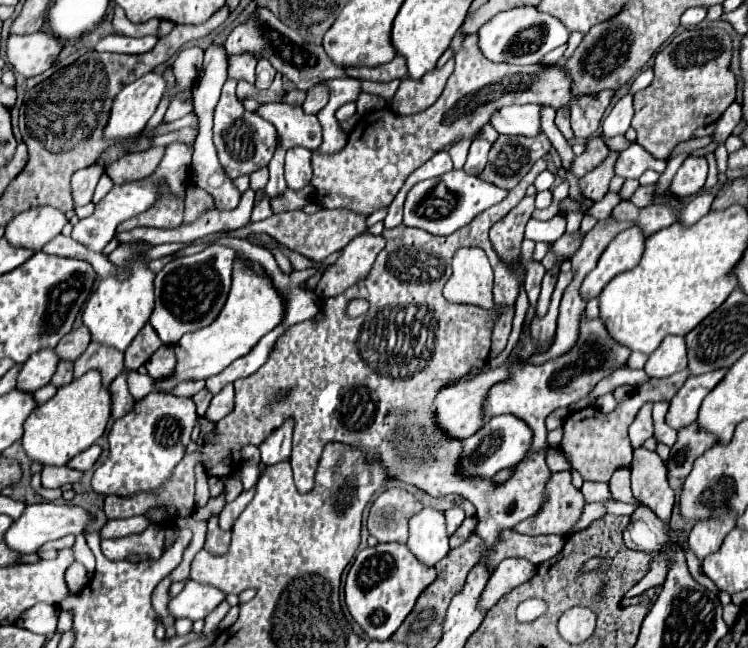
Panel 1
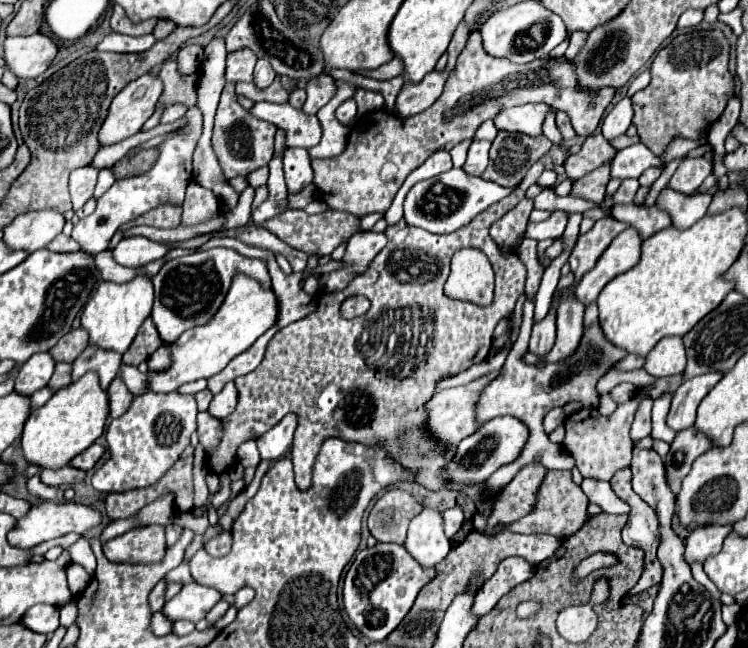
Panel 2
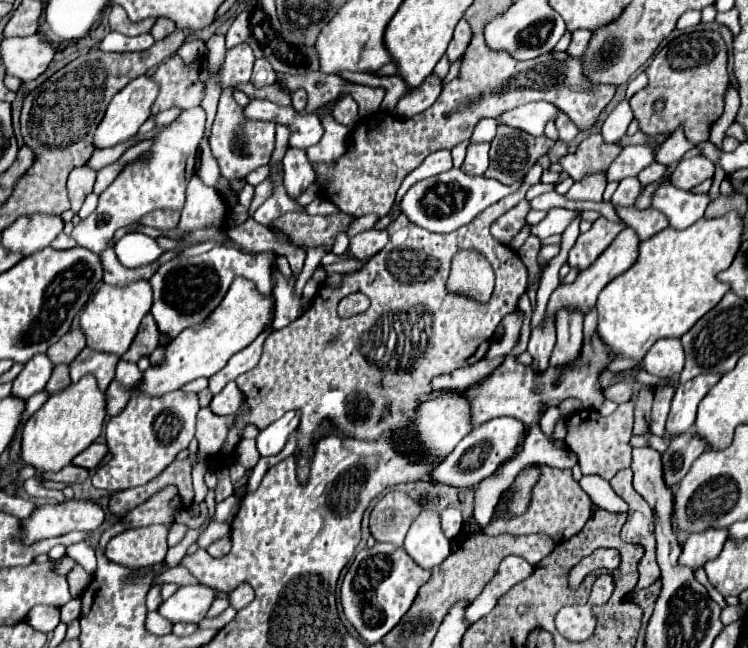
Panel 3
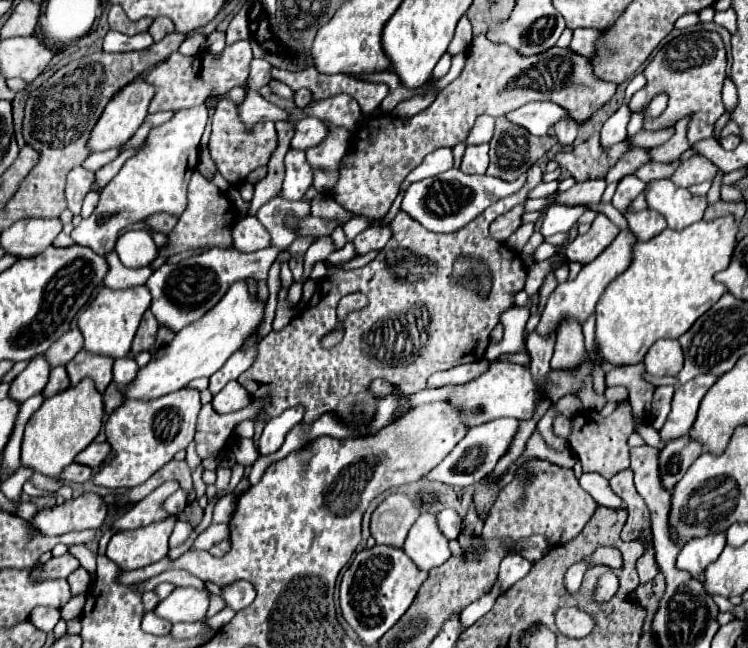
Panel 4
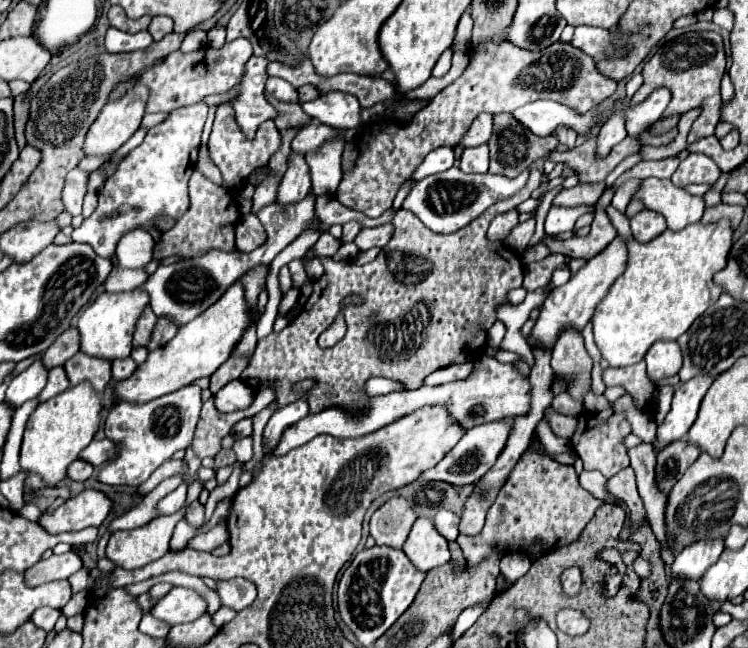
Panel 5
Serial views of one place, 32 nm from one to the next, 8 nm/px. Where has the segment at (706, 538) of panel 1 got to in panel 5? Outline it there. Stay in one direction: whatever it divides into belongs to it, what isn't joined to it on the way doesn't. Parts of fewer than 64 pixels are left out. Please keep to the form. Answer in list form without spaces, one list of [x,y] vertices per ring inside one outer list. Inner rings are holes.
[[[708,540],[708,542],[700,542],[700,544],[690,544],[674,558],[670,572],[672,572],[672,576],[698,580],[704,576],[704,572],[712,564],[716,564],[722,550],[724,550],[722,540]]]

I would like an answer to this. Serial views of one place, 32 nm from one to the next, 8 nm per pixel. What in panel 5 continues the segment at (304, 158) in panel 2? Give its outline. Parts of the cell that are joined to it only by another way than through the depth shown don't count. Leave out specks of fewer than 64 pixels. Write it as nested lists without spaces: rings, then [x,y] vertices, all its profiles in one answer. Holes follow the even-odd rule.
[[[292,154],[290,156],[290,166],[278,184],[276,190],[276,202],[280,206],[290,206],[300,202],[306,194],[310,192],[310,172],[304,156]]]

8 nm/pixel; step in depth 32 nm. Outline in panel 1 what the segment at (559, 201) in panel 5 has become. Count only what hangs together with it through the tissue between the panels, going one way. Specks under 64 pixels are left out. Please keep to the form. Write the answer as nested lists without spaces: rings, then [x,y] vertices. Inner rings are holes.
[[[612,152],[612,156],[608,156],[608,160],[600,164],[600,168],[594,168],[580,180],[580,192],[584,198],[588,198],[590,202],[600,202],[604,198],[604,194],[608,192],[608,184],[614,178],[616,158],[618,158],[618,152]]]

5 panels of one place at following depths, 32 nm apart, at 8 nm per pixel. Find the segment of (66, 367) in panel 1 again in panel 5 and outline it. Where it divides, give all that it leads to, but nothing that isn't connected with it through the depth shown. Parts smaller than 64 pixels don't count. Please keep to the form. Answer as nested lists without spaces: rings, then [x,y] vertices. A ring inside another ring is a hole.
[[[52,368],[50,372],[48,372],[48,384],[44,386],[44,390],[40,392],[40,396],[38,396],[38,400],[40,402],[46,402],[46,400],[50,400],[50,398],[54,398],[54,396],[58,396],[58,394],[62,394],[64,390],[68,390],[68,378],[66,378],[66,372],[64,372],[64,368]]]

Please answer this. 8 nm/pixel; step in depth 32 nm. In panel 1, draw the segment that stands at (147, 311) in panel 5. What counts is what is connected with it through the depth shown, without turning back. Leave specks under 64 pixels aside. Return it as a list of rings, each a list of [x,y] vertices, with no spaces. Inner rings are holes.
[[[146,322],[144,328],[138,332],[136,340],[132,340],[132,344],[128,346],[128,352],[124,352],[124,366],[132,370],[140,368],[160,346],[162,342],[156,336],[156,330],[150,322]]]

